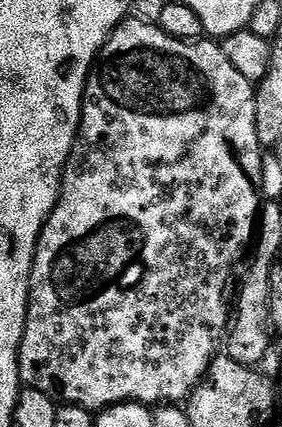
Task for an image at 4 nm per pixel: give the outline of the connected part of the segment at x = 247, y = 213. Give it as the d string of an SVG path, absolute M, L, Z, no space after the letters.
M136 19L122 21L109 36L89 70L89 82L85 84L85 98L81 104L81 126L77 128L77 138L65 164L65 174L61 176L61 194L41 229L33 256L29 314L17 360L22 382L28 388L50 394L67 405L100 411L124 401L137 401L150 407L181 403L205 378L209 364L218 356L231 320L229 280L233 277L233 268L246 260L247 250L255 241L263 208L263 200L256 189L263 153L255 127L256 102L254 82L243 79L243 75L231 67L216 40L181 40L165 33L158 24Z

